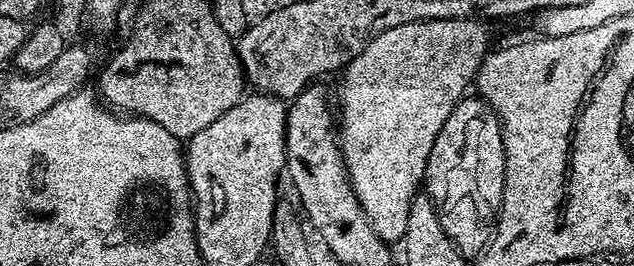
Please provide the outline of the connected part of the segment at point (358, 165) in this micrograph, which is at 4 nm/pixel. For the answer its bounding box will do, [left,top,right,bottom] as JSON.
[338,17,490,243]

